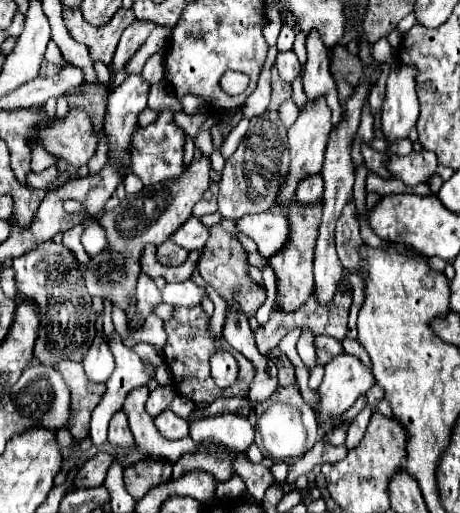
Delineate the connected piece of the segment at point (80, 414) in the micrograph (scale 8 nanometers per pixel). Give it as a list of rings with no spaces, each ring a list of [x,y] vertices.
[[[61,361],[57,371],[63,375],[71,391],[71,421],[67,421],[67,429],[75,439],[85,439],[89,435],[91,413],[105,393],[105,383],[91,383],[83,365],[73,361]]]

